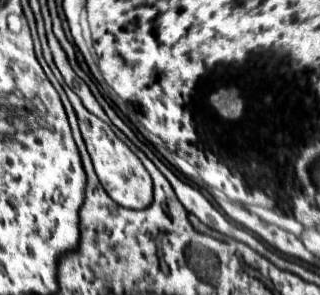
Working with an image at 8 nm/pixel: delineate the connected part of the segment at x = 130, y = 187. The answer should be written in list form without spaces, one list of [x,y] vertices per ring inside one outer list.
[[[65,86],[65,94],[69,96],[69,102],[77,114],[77,122],[79,122],[79,130],[83,136],[83,142],[87,146],[87,152],[91,156],[93,168],[97,172],[97,178],[101,182],[101,186],[105,188],[105,192],[111,196],[111,200],[115,200],[119,206],[123,208],[133,208],[133,210],[143,210],[151,204],[153,200],[153,184],[151,184],[151,176],[147,174],[147,170],[143,168],[141,160],[129,150],[127,144],[123,144],[113,130],[101,122],[97,116],[93,116],[91,112],[87,112],[87,108],[81,104],[81,100],[75,96],[75,92]]]

